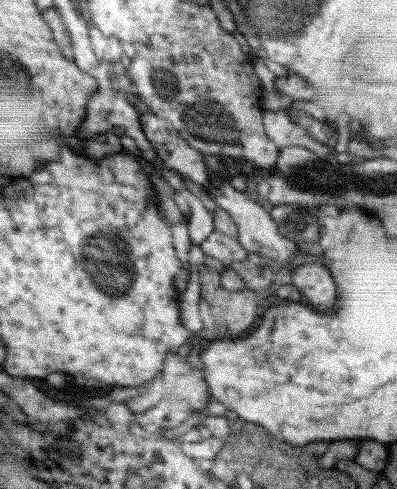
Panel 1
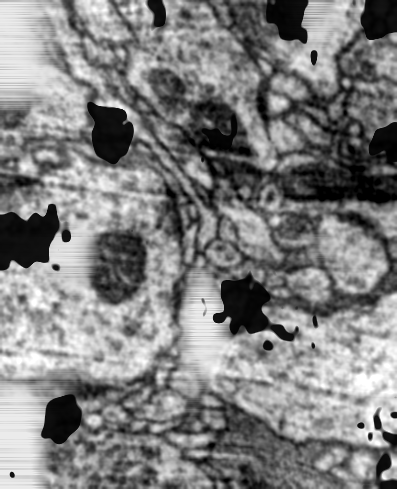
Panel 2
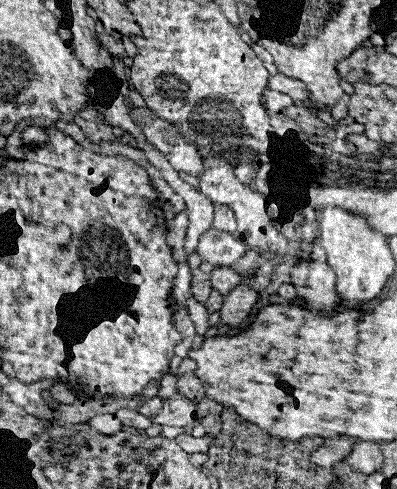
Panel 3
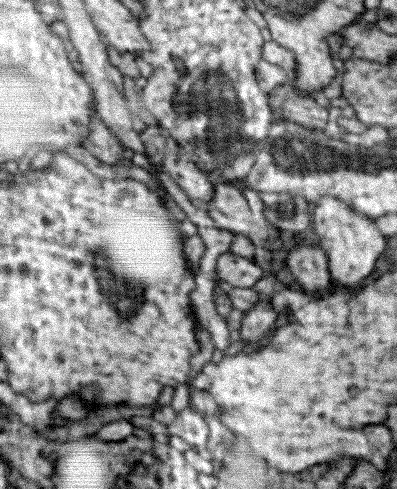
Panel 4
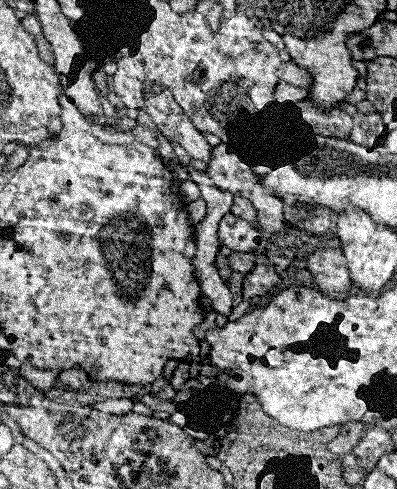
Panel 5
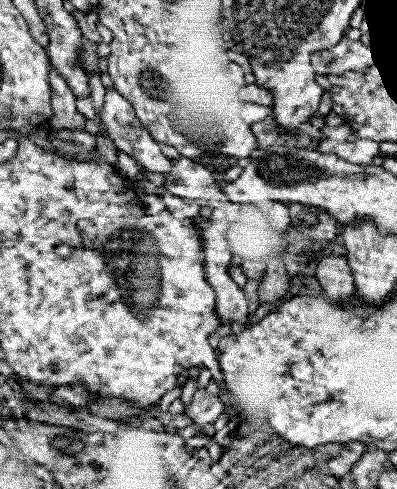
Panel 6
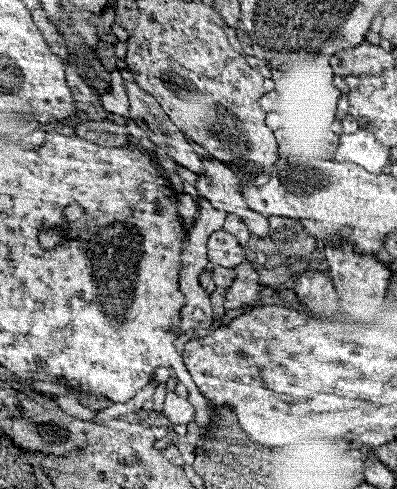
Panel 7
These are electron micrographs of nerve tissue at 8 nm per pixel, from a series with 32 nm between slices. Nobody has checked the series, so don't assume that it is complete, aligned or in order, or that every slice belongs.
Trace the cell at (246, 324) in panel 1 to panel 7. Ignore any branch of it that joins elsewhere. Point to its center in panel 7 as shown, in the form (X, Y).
(247, 289)

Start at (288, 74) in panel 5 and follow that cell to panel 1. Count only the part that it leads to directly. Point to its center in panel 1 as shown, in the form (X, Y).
(299, 90)

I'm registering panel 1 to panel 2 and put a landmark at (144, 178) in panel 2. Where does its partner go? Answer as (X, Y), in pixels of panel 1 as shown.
(124, 170)

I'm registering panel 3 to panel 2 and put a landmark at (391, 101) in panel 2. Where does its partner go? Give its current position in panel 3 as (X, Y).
(394, 104)

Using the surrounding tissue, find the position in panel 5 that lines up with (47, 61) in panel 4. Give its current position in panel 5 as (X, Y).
(21, 59)

